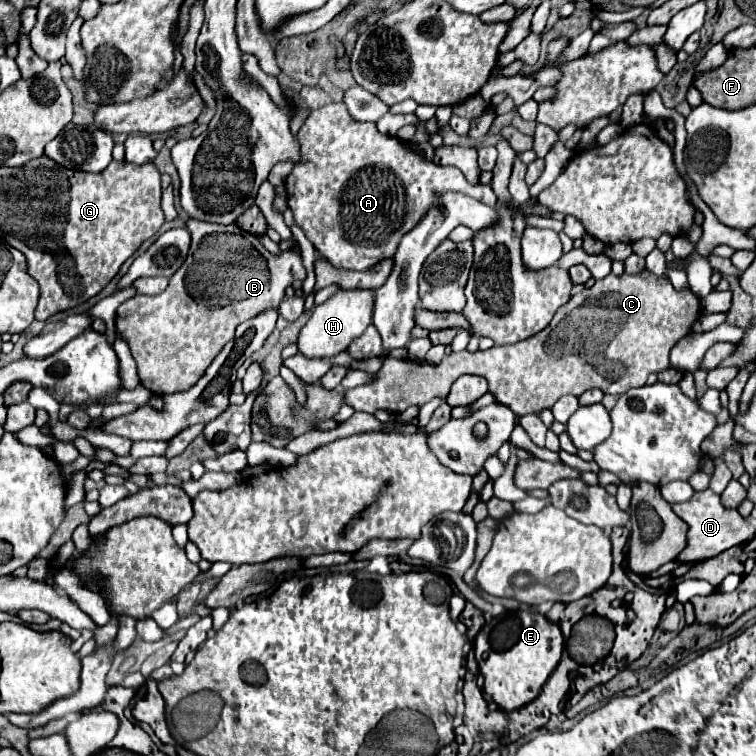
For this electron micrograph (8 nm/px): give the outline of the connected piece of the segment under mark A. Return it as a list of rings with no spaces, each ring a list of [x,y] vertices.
[[[330,103],[312,111],[298,131],[298,141],[302,143],[302,163],[298,163],[286,179],[288,205],[294,213],[294,223],[326,261],[342,269],[364,271],[374,267],[374,263],[392,257],[398,239],[422,219],[422,211],[426,211],[430,203],[438,203],[442,191],[462,191],[490,207],[496,203],[494,191],[488,185],[470,185],[456,167],[426,161],[412,153],[404,141],[378,133],[374,123],[354,121],[344,103]]]

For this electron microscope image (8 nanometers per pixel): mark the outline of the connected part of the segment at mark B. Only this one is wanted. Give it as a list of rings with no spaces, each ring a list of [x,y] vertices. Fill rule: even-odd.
[[[188,219],[186,227],[192,235],[190,253],[178,273],[172,275],[168,289],[160,295],[136,295],[124,301],[116,309],[116,335],[120,335],[138,365],[140,385],[154,395],[172,395],[188,391],[222,351],[222,347],[234,337],[238,323],[258,315],[266,307],[278,307],[286,295],[286,287],[294,279],[306,279],[302,257],[294,251],[284,251],[280,257],[272,257],[258,237],[238,229],[236,225],[216,225],[206,221]]]

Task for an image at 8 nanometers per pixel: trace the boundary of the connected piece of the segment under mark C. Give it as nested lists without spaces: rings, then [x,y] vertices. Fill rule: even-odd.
[[[644,271],[642,275],[624,273],[622,277],[616,277],[610,273],[606,279],[596,281],[594,287],[584,289],[582,293],[574,295],[566,305],[562,305],[546,329],[520,343],[496,345],[488,351],[476,351],[476,353],[464,349],[460,353],[446,355],[438,365],[430,365],[426,361],[386,357],[380,371],[374,375],[372,383],[348,389],[344,393],[344,403],[354,407],[354,411],[376,413],[378,409],[384,409],[388,413],[398,415],[406,411],[410,405],[422,407],[434,397],[446,399],[450,385],[460,375],[484,377],[488,381],[488,393],[494,395],[496,403],[512,409],[516,417],[528,413],[538,415],[542,409],[552,409],[552,405],[560,397],[564,395],[580,397],[588,389],[600,389],[602,393],[608,395],[622,395],[632,387],[646,385],[646,377],[650,373],[660,373],[670,367],[668,361],[670,349],[690,333],[690,325],[698,321],[700,315],[702,315],[700,299],[690,289],[676,291],[666,275],[654,275],[650,271]]]

